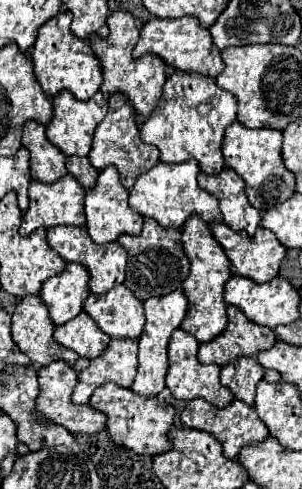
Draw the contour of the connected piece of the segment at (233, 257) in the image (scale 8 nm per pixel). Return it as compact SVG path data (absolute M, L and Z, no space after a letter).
M213 223L211 225L211 233L219 241L223 251L227 253L227 259L231 263L231 267L229 267L231 275L241 275L241 277L247 277L247 279L251 279L255 283L263 283L263 281L269 281L269 279L277 277L281 261L285 257L285 247L279 245L279 241L273 235L273 231L259 227L255 237L247 237L245 233L231 231L225 223Z

